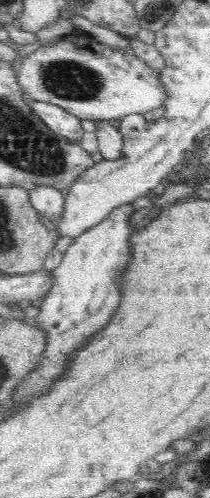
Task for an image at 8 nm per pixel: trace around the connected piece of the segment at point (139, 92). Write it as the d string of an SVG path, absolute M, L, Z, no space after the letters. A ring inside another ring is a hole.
M86 33L67 35L56 45L42 45L16 67L18 83L31 100L54 104L81 120L116 123L128 114L163 107L166 101L159 71L139 60L129 46L113 49Z

